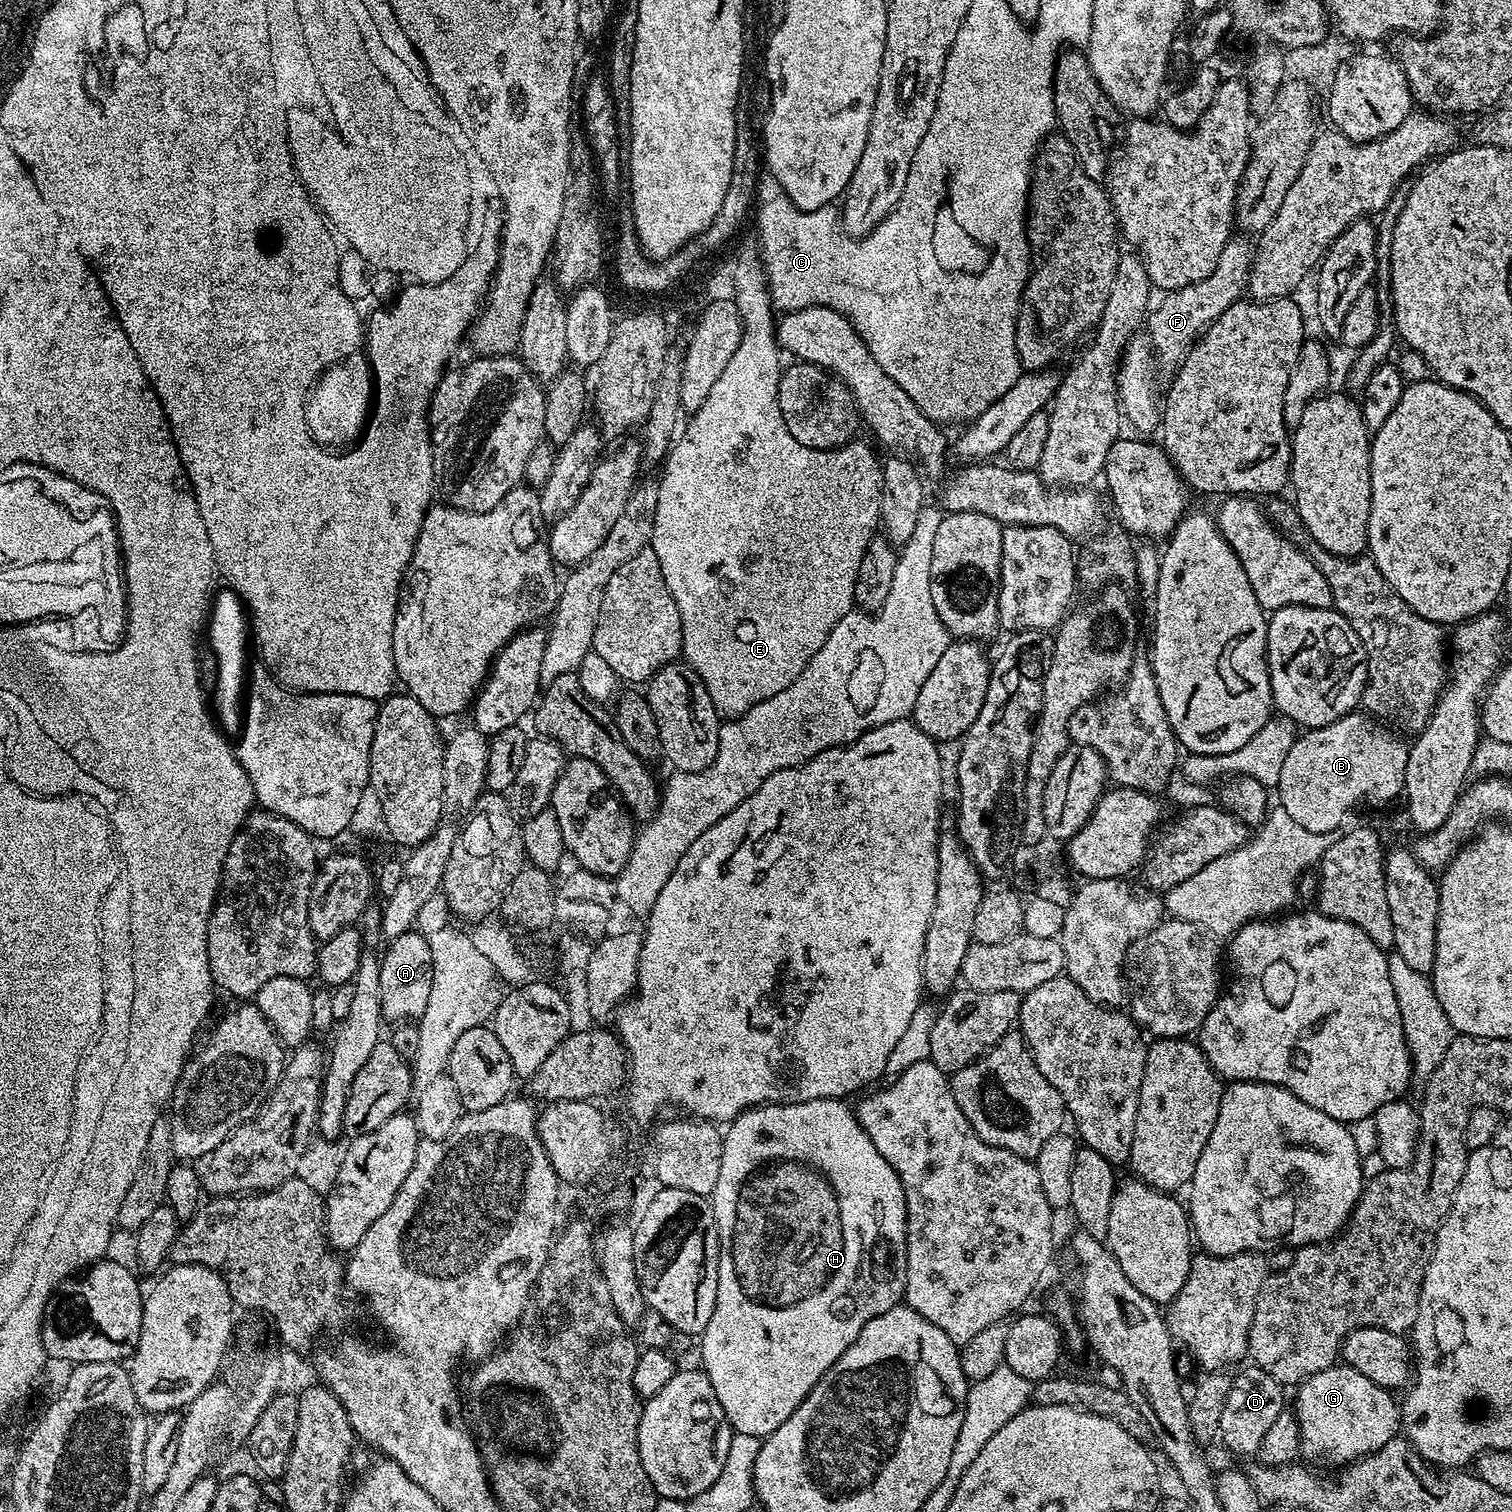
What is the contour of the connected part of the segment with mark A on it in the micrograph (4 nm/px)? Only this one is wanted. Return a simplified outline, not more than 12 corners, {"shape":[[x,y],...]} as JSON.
{"shape":[[387,941],[378,983],[388,1022],[416,1022],[432,985],[430,942]]}

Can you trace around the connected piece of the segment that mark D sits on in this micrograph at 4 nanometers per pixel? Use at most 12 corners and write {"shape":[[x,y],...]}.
{"shape":[[1255,1366],[1235,1373],[1219,1443],[1255,1457],[1285,1411],[1285,1385]]}

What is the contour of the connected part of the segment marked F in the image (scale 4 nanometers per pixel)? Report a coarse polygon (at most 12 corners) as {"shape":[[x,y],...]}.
{"shape":[[1228,240],[1202,282],[1167,293],[1146,334],[1164,364],[1183,360],[1245,295],[1253,245]]}

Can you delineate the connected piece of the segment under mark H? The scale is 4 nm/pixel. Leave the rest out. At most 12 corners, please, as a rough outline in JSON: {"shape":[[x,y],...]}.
{"shape":[[840,1098],[723,1133],[702,1370],[733,1433],[904,1300],[908,1199]]}

